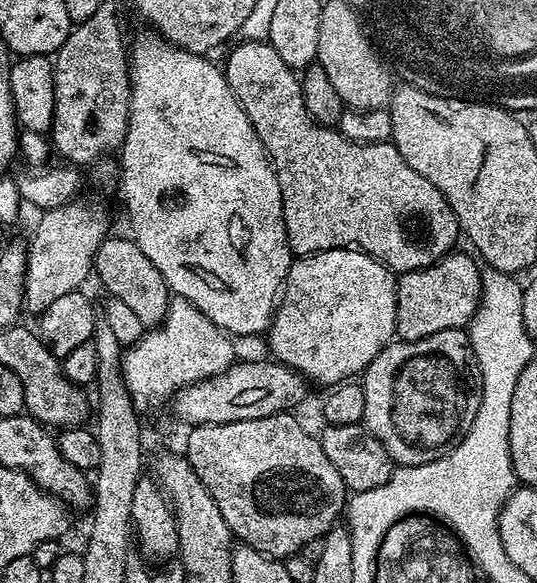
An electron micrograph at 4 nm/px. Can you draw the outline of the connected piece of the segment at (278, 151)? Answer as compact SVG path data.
M243 40L240 43L227 58L227 83L241 108L245 108L245 116L249 116L267 150L277 184L281 184L285 232L292 255L317 254L320 250L361 250L388 270L402 272L424 270L456 249L455 241L460 241L461 231L453 208L449 208L445 196L421 172L413 172L405 164L401 152L390 141L354 142L338 129L312 122L307 117L300 75L277 56L270 42Z

